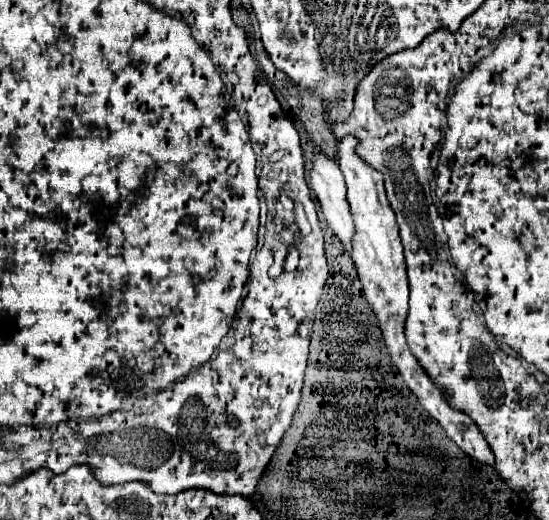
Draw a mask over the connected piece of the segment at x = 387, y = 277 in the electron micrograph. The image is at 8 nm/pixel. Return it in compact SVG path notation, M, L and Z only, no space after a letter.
M345 136L341 142L337 142L339 150L339 162L341 162L341 172L345 176L347 184L347 200L351 204L351 214L355 222L355 236L353 236L353 260L357 266L359 280L363 284L363 294L379 322L383 342L389 350L393 366L399 370L403 376L405 384L411 388L411 392L417 396L419 404L443 426L447 436L473 460L479 464L493 466L495 456L485 444L479 428L473 424L469 416L463 412L457 412L449 408L445 396L431 384L431 378L419 368L419 362L411 354L407 342L405 342L405 318L407 318L407 300L409 300L409 282L407 282L407 270L405 270L405 258L403 258L403 246L399 238L399 228L397 228L395 212L389 206L389 200L385 196L383 188L383 176L375 168L367 166L353 150L357 146L357 138Z

